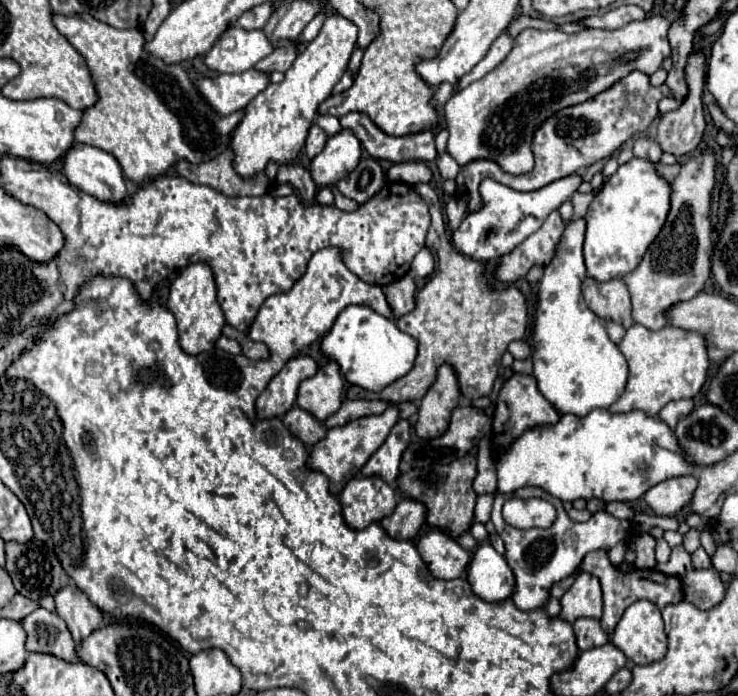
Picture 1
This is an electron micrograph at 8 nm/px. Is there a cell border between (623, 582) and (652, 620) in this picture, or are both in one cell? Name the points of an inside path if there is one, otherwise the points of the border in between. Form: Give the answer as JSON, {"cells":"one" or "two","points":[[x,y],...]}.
{"cells":"two","points":[[610,635],[614,633],[614,629],[616,629],[616,625],[620,622],[624,611],[632,603],[636,603],[636,601],[647,599],[661,610]]}

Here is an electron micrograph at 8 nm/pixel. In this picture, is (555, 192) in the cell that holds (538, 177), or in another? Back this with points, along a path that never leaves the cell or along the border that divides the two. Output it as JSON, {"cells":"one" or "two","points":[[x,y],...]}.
{"cells":"two","points":[[499,183],[516,191],[530,192],[540,190],[542,187],[556,182],[558,179],[563,179],[568,175],[572,175],[572,173],[578,172]]}

